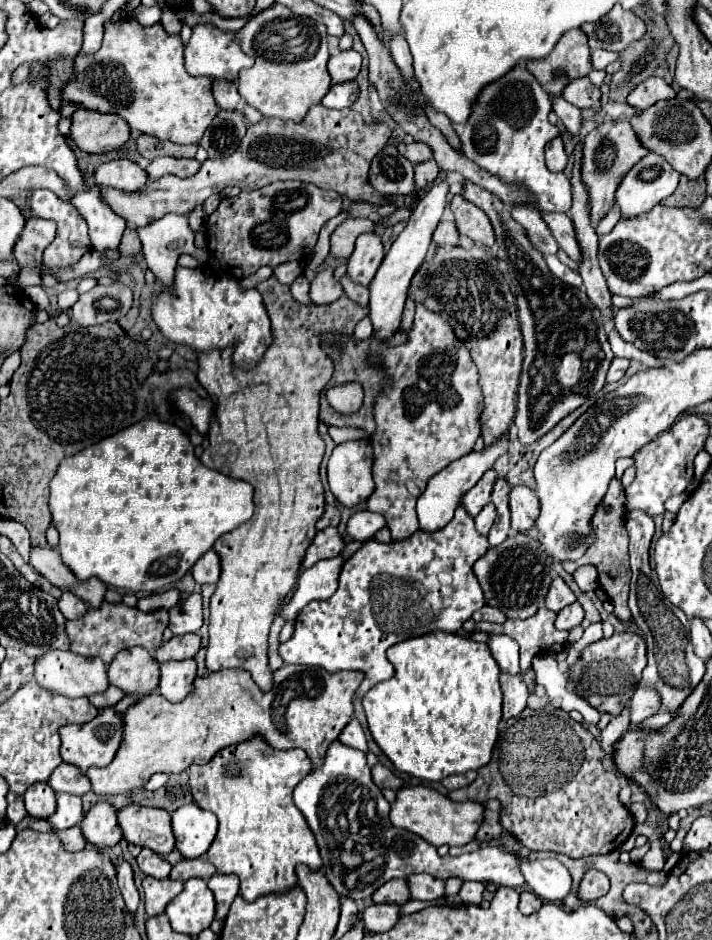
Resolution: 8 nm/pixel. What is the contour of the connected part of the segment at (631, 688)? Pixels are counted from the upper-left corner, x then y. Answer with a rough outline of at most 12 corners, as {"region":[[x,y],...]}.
{"region":[[637,633],[587,645],[567,677],[599,713],[619,715],[645,665]]}

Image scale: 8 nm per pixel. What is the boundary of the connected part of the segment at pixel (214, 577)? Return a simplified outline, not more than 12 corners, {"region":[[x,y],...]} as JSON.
{"region":[[209,549],[191,569],[201,585],[217,583],[221,565]]}

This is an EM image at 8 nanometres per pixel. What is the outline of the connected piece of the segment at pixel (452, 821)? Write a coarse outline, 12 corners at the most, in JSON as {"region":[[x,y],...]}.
{"region":[[425,785],[401,787],[393,827],[427,843],[467,845],[481,803],[455,803]]}

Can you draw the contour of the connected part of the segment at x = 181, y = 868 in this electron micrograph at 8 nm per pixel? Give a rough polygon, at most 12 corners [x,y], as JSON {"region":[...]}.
{"region":[[181,859],[171,879],[209,879],[217,869],[203,859]]}

